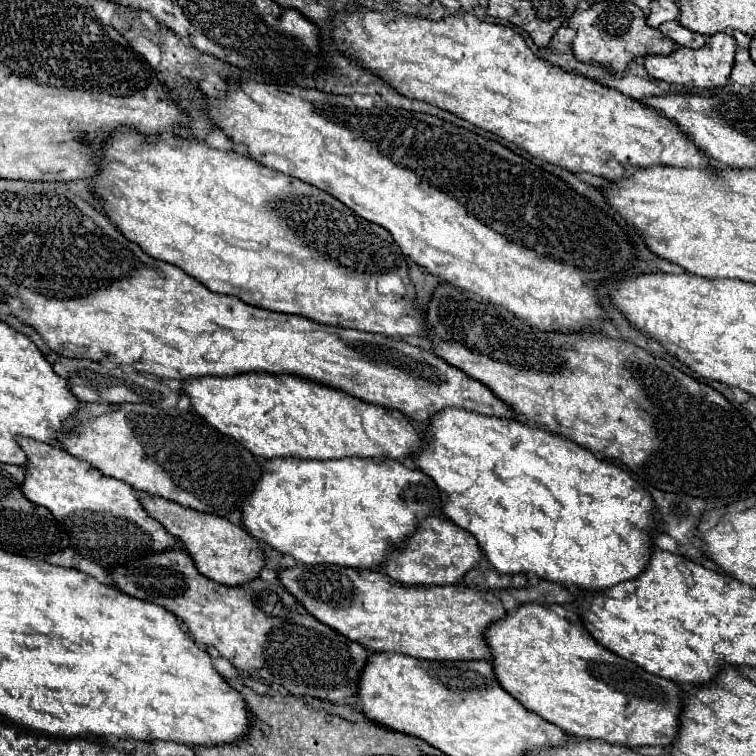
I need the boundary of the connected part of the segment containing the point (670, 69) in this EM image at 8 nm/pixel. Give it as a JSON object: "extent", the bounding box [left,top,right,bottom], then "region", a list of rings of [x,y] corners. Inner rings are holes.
{"extent":[645,32,737,90],"region":[[[719,32],[719,34],[707,36],[705,46],[699,48],[699,50],[677,48],[675,52],[671,52],[667,56],[647,56],[645,68],[647,68],[651,78],[663,80],[663,82],[669,82],[669,84],[679,84],[687,90],[721,88],[729,82],[729,76],[731,76],[731,70],[733,70],[733,64],[735,64],[735,48],[737,48],[735,38],[725,34],[725,32]]]}

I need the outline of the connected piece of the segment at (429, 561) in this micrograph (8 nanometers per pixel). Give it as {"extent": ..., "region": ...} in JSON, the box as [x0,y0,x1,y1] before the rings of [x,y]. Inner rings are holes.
{"extent":[383,516,483,586],"region":[[[431,516],[419,524],[419,532],[407,540],[401,552],[391,556],[391,560],[383,566],[383,570],[393,580],[403,584],[447,586],[459,584],[465,578],[465,574],[471,568],[475,568],[481,560],[483,560],[481,546],[477,546],[477,540],[467,530],[461,530],[447,518]]]}

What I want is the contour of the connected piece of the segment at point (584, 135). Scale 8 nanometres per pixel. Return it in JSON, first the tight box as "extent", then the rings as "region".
{"extent":[333,8,715,182],"region":[[[365,8],[339,12],[333,22],[339,50],[357,58],[365,68],[387,80],[397,92],[449,110],[459,118],[517,144],[533,158],[557,164],[569,172],[589,172],[615,182],[649,166],[699,168],[705,172],[715,170],[711,160],[705,158],[689,138],[681,138],[681,132],[669,122],[669,118],[657,114],[657,110],[649,110],[649,106],[615,88],[537,58],[525,44],[523,36],[509,26],[477,20],[469,12],[433,22],[429,18],[407,18],[395,16],[389,10]]]}

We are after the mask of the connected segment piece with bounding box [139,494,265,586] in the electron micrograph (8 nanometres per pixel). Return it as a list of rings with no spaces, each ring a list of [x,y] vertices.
[[[139,494],[139,496],[149,516],[159,520],[173,536],[177,536],[183,542],[185,550],[191,554],[201,574],[209,576],[211,580],[219,584],[229,584],[229,586],[243,586],[245,582],[259,578],[259,572],[265,566],[265,552],[259,546],[257,538],[247,534],[245,528],[231,524],[227,518],[195,512],[191,508],[185,508],[165,498],[145,496],[145,494]]]

